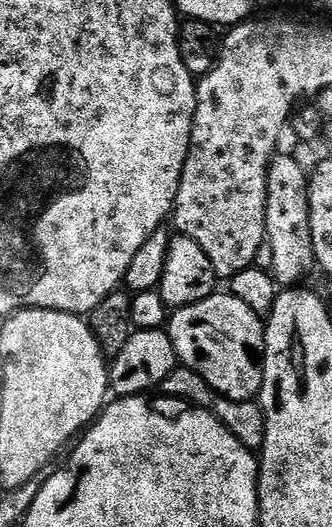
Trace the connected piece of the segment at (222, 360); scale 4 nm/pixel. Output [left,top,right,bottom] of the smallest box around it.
[166,294,266,402]

